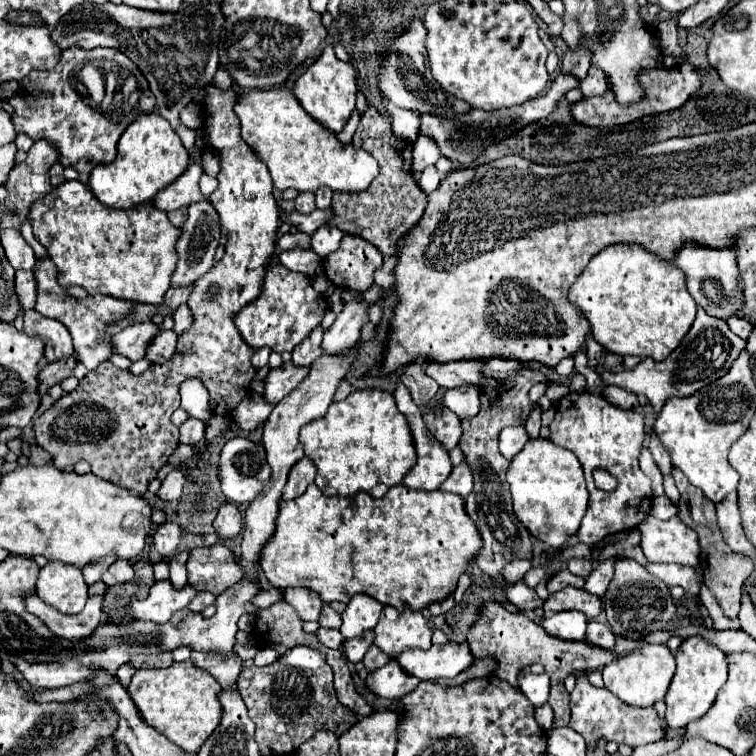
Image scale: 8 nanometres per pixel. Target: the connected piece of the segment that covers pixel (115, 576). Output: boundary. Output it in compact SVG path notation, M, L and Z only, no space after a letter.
M116 560L104 574L102 574L102 582L106 586L114 586L120 582L128 582L134 578L134 566L130 560Z

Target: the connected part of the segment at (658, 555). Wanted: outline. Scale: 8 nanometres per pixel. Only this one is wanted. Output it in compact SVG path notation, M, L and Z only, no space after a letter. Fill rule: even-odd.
M646 516L638 528L642 532L642 550L650 562L674 562L690 568L700 564L698 536L678 516L666 522Z

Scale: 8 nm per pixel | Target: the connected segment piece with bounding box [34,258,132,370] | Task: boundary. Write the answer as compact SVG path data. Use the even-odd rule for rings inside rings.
M38 260L36 262L36 278L38 278L38 302L36 302L36 310L48 318L56 318L62 320L64 326L70 330L72 338L74 338L74 348L76 348L76 356L78 360L88 368L94 370L100 362L104 362L108 356L112 356L110 352L110 338L104 334L104 328L114 322L114 318L122 318L122 314L130 312L132 302L120 302L118 298L106 298L106 296L88 296L84 300L74 300L74 298L66 298L66 290L62 286L58 286L56 282L56 270L54 270L54 262L46 260Z

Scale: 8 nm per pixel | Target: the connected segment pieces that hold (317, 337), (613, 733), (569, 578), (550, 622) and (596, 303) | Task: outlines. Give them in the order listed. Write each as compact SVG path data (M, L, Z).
M316 326L310 336L306 340L302 340L302 344L298 346L298 358L304 360L304 364L296 364L296 366L310 366L316 358L320 358L324 354L322 350L322 334L324 334L324 328L322 326Z
M580 674L576 678L576 686L570 694L570 710L572 710L570 728L584 736L588 750L594 750L602 738L614 740L616 744L628 744L630 748L636 748L636 746L642 746L648 742L666 740L664 724L654 708L626 706L620 698L616 698L606 688L592 686L584 674Z
M560 570L550 582L548 582L548 592L558 592L566 586L574 586L574 588L580 588L580 578L576 578L574 574L570 574L568 570Z
M558 612L546 620L542 620L542 628L560 640L582 640L586 636L588 618L578 612Z
M614 244L598 252L570 288L570 302L592 324L592 336L620 356L650 356L664 360L688 334L696 302L686 288L686 276L674 264L658 262L642 246Z

